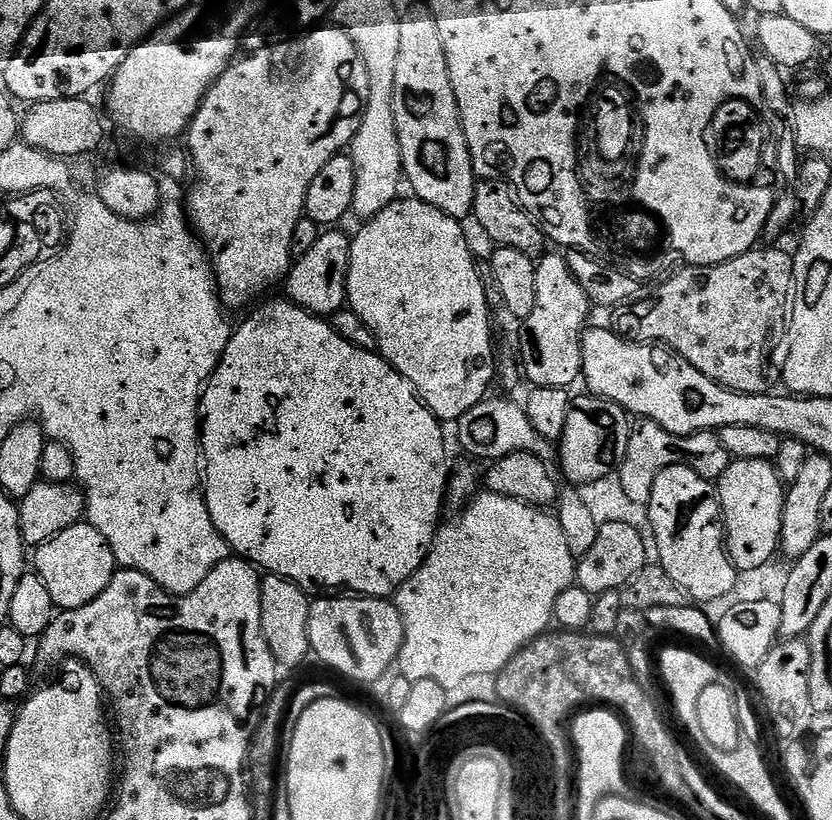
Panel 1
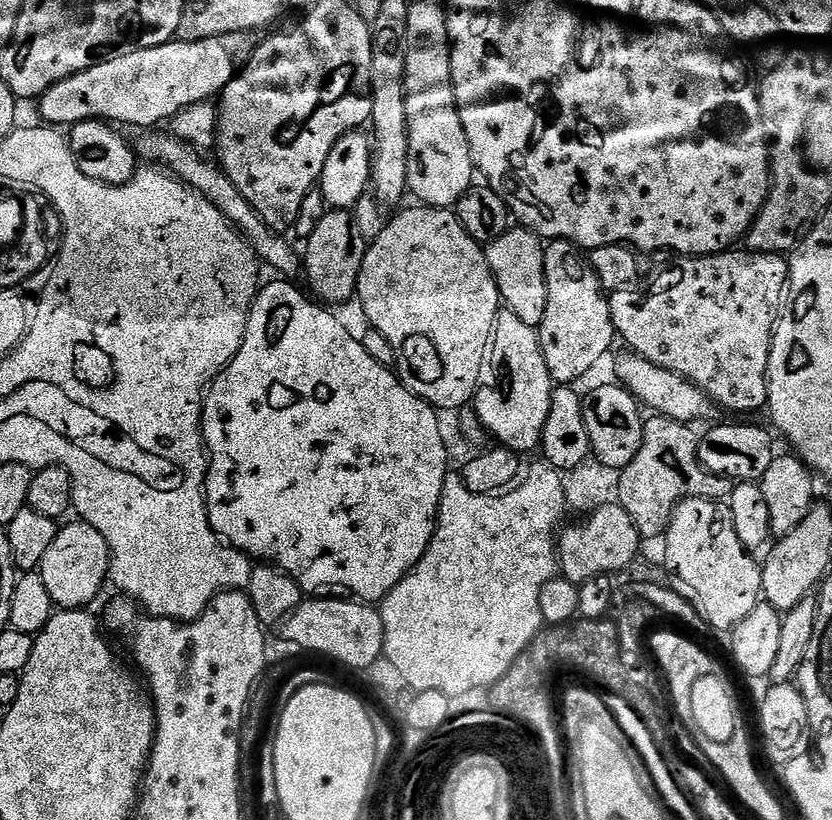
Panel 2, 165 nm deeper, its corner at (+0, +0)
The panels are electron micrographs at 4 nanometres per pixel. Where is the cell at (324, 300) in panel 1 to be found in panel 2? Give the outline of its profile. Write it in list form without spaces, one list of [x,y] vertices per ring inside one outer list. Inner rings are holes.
[[[329,210],[322,222],[318,222],[318,230],[306,237],[305,244],[308,245],[302,248],[302,272],[305,277],[308,275],[308,284],[313,292],[311,295],[328,306],[344,304],[348,299],[353,299],[366,247],[355,215],[348,210]]]

